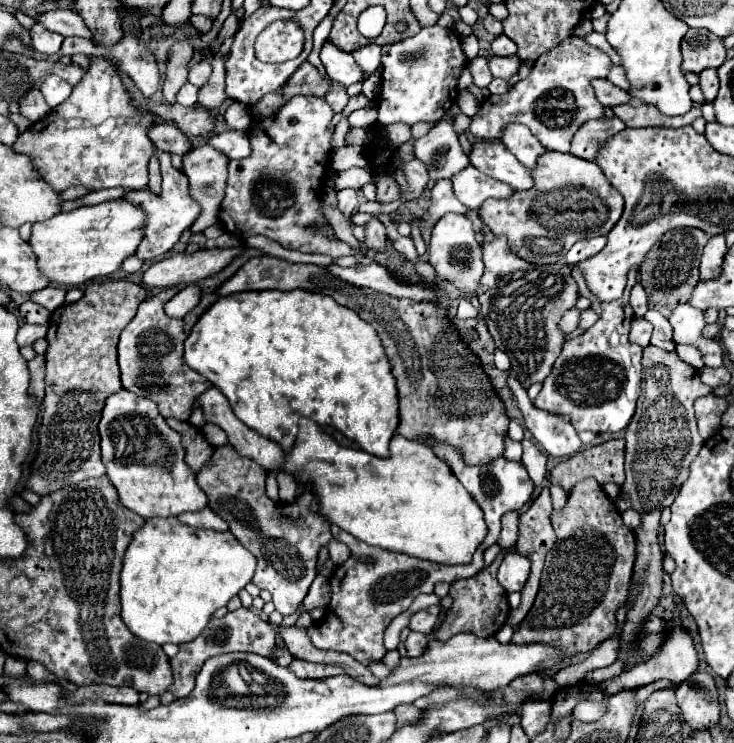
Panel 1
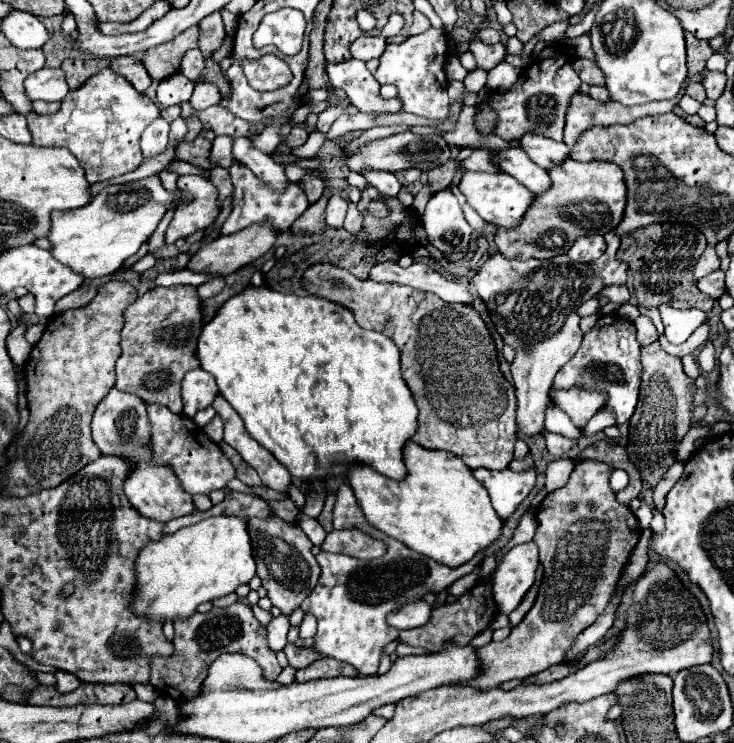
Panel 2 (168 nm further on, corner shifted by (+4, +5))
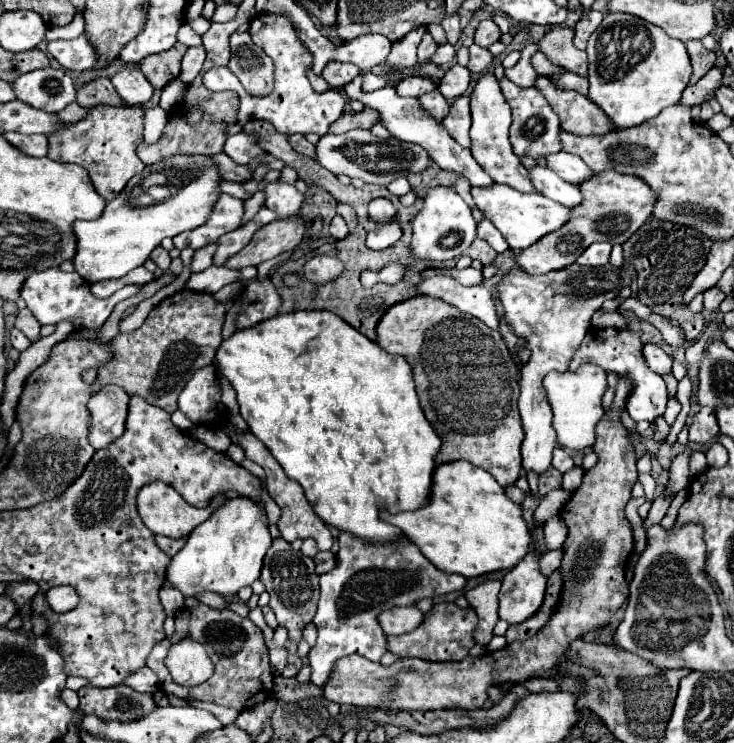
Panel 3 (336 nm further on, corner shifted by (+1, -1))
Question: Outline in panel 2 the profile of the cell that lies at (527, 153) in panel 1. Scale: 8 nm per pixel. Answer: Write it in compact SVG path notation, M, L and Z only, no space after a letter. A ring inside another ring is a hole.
M524 134L518 144L528 154L528 158L544 170L558 164L558 160L564 160L570 156L570 150L564 142L548 140L544 136L536 136L536 134Z

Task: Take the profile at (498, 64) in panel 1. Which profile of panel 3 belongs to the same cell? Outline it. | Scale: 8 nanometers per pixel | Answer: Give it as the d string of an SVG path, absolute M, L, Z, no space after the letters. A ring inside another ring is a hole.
M473 44L473 46L469 48L469 52L471 52L471 58L469 58L469 64L467 64L469 72L481 74L481 72L485 72L485 70L491 66L493 56L491 56L491 52L489 52L487 48L481 48L481 46L475 46L475 44Z

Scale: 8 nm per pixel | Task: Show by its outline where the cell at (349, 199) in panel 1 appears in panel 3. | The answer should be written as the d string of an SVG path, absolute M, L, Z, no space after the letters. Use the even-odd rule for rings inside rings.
M335 216L335 218L331 220L331 224L329 224L329 232L331 232L331 236L333 236L335 240L343 240L343 238L349 234L347 222L345 222L341 216Z

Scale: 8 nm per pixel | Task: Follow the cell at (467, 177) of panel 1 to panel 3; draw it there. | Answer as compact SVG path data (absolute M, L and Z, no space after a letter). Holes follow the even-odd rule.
M493 184L487 188L471 188L471 196L475 200L475 206L483 212L487 220L495 224L495 228L503 234L503 238L509 242L511 248L527 248L545 234L559 230L571 218L571 210L565 208L563 204L549 200L541 194L519 194L519 190L511 190L509 186L503 184Z

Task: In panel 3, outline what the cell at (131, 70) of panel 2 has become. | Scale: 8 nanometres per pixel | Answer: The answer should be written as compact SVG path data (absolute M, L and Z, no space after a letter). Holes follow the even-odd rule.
M123 68L111 78L111 82L129 106L143 106L153 94L153 86L149 84L149 80L141 70L135 68Z

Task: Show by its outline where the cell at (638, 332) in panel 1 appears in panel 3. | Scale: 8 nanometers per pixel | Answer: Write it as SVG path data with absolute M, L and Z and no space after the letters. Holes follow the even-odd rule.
M647 344L643 348L643 356L645 356L645 362L647 366L659 374L659 376L665 376L665 374L671 374L671 366L673 366L673 358L667 356L663 352L663 348L655 346L655 344Z

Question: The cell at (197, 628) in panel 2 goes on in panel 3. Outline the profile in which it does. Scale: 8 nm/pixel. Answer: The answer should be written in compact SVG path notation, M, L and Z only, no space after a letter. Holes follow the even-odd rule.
M197 604L193 608L183 608L175 616L175 632L169 638L163 638L155 644L151 654L147 656L147 666L159 676L159 688L165 694L175 694L177 698L195 698L195 700L207 700L223 706L233 706L237 710L245 710L247 706L255 706L259 702L265 702L273 694L273 670L269 664L269 650L265 646L265 638L261 628L257 628L249 618L243 618L231 610L215 610L205 604ZM193 638L207 650L211 662L215 664L215 674L209 682L199 684L195 688L185 688L173 682L169 670L165 668L163 660L167 656L167 650L171 644Z

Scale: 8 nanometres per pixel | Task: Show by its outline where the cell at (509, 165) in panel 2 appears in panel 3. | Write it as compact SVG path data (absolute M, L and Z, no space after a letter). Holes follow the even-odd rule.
M535 166L529 170L533 186L537 188L539 194L567 206L567 208L575 208L583 202L583 196L579 192L577 186L565 182L563 178L559 178L553 170L545 168L545 166Z

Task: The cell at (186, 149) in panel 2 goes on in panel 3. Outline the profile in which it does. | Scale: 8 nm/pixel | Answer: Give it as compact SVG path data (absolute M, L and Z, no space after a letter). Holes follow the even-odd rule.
M223 152L217 154L217 156L213 156L213 160L217 162L217 166L219 166L221 174L223 174L223 180L243 184L243 182L247 182L247 180L253 178L253 170L249 166L241 166L241 164L231 162L231 158L227 154L223 154Z

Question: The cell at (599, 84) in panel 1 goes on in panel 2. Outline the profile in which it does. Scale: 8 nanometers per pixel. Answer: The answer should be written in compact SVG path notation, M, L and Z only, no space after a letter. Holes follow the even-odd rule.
M576 58L574 60L574 68L578 72L578 76L582 78L582 82L590 84L590 86L604 86L606 78L604 72L598 68L598 64L594 60L586 60L586 58Z

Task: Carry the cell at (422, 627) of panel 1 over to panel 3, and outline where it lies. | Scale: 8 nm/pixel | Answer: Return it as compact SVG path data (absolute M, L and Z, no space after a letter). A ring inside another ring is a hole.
M403 606L383 610L379 614L379 624L385 634L405 634L411 632L423 622L423 612L417 606Z

